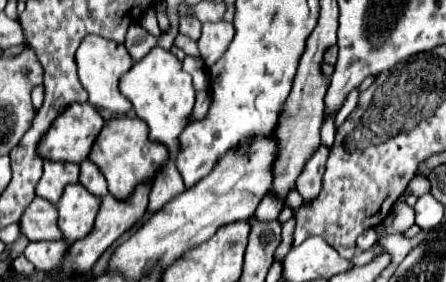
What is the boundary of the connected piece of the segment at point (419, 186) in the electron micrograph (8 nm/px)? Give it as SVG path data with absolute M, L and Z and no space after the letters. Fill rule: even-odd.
M415 176L411 182L409 182L409 186L407 186L407 194L409 196L423 196L423 194L427 194L429 192L429 182L423 178L423 176Z

